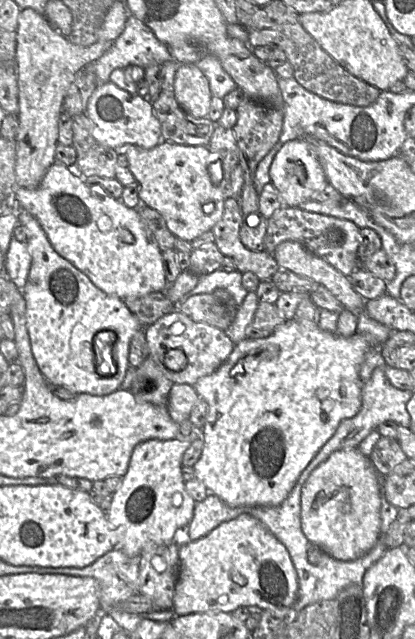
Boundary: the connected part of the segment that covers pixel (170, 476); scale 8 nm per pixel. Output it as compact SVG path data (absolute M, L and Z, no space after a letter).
M194 428L187 439L151 439L137 444L132 452L128 470L122 477L118 489L112 493L112 501L107 520L120 536L119 548L128 556L140 556L147 542L169 544L173 542L177 530L186 528L193 519L196 501L185 489L182 477L182 457L193 441L201 437L202 429Z

